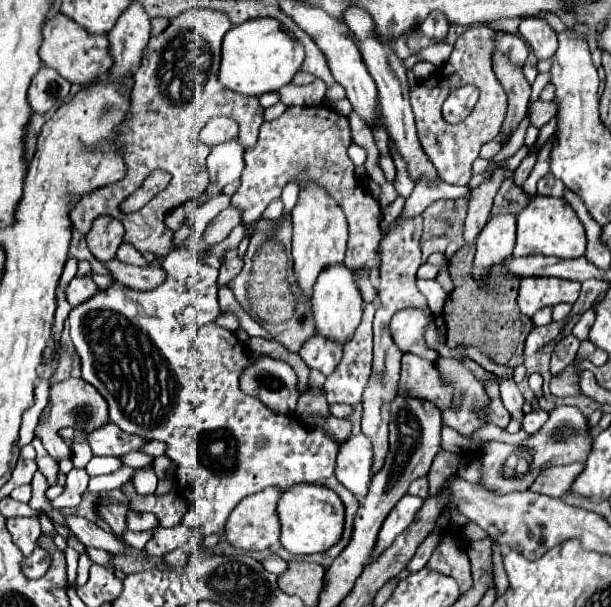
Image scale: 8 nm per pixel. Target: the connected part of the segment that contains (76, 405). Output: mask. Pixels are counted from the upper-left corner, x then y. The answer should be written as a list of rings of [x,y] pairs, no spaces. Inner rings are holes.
[[[64,379],[60,383],[54,383],[50,387],[50,395],[48,395],[48,403],[50,403],[50,411],[48,417],[40,415],[40,421],[34,429],[34,435],[42,441],[44,449],[56,459],[60,461],[60,439],[58,439],[58,429],[62,427],[72,427],[74,431],[86,431],[92,433],[96,429],[100,429],[102,425],[108,423],[108,403],[102,399],[102,395],[84,379]]]

